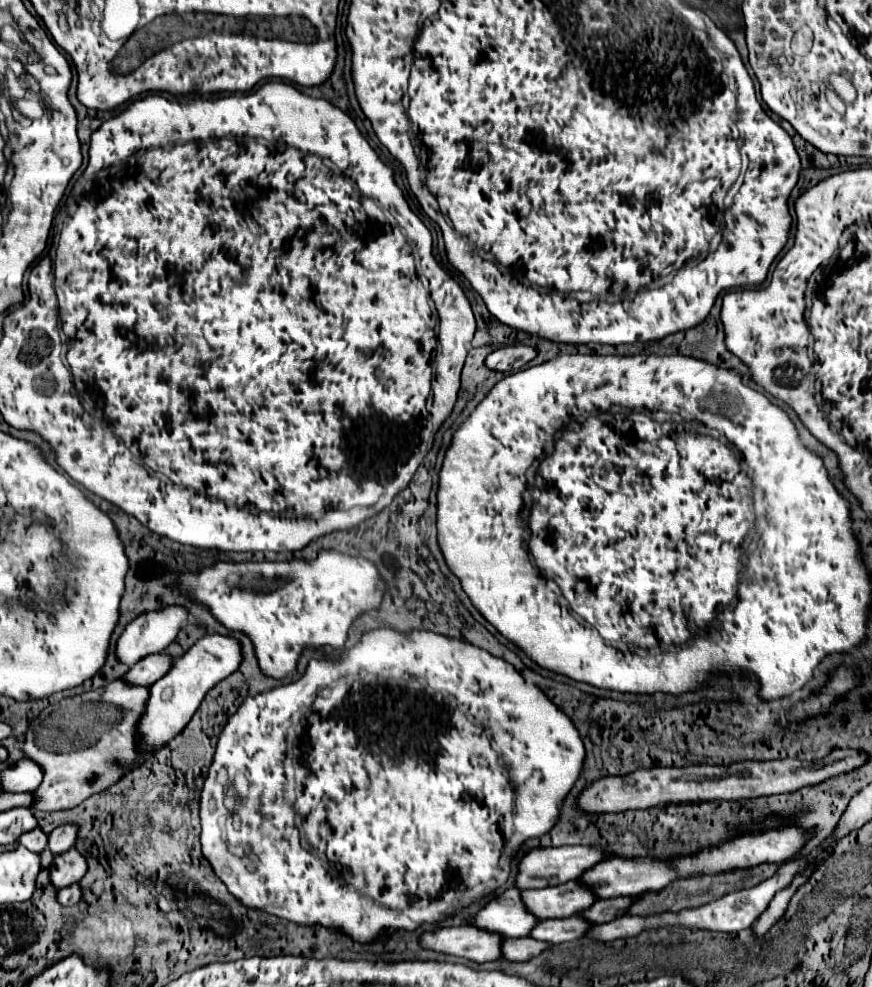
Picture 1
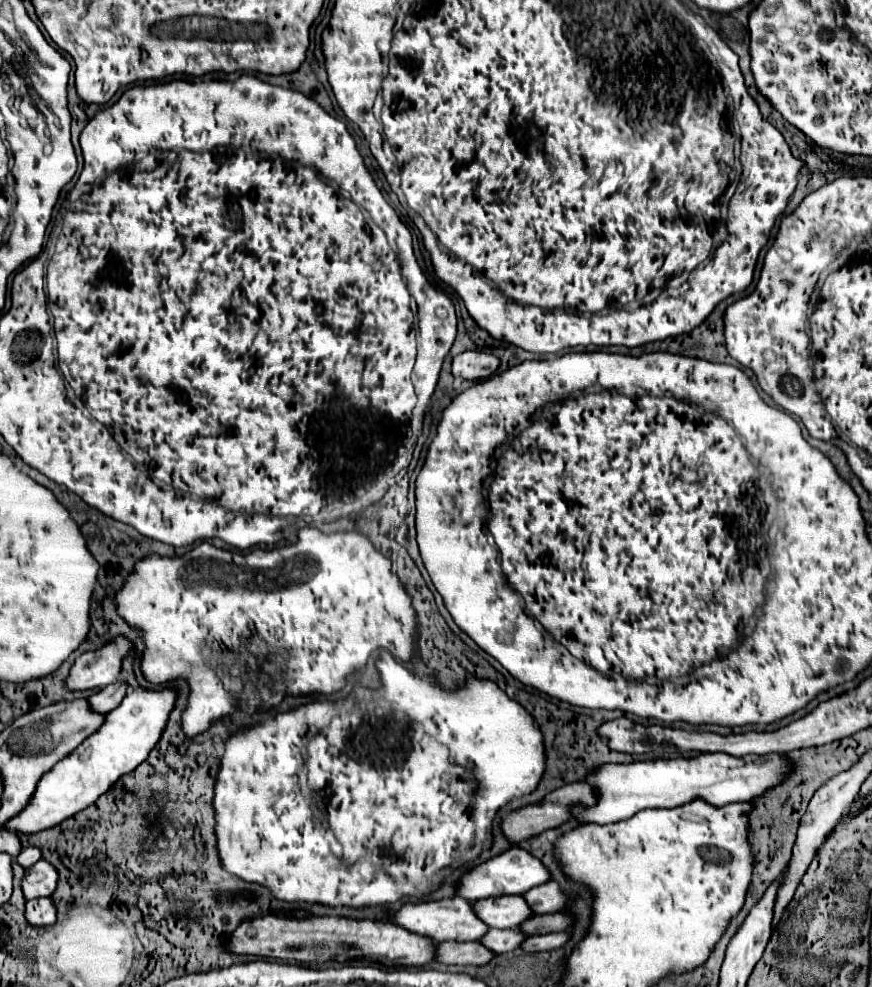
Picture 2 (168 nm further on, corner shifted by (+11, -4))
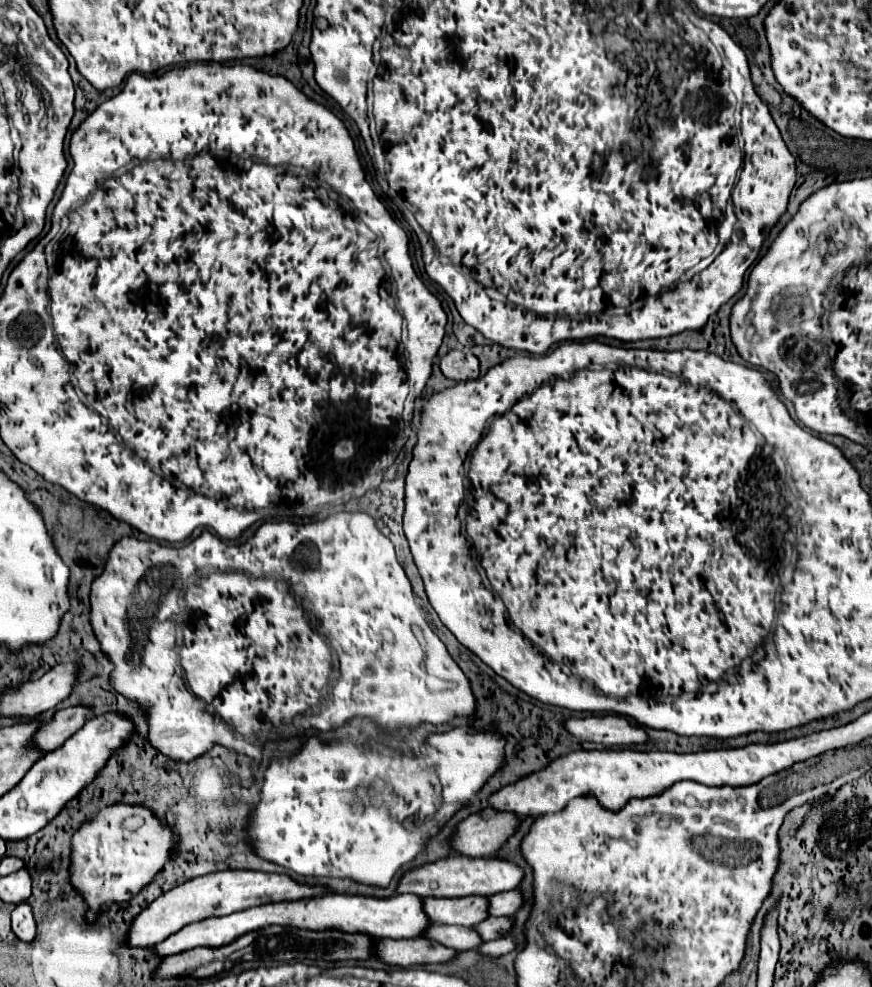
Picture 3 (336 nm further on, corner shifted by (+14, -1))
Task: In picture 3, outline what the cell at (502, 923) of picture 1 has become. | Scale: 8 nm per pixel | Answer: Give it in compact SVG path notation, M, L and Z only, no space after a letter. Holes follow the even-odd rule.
M319 895L307 897L297 901L281 901L281 903L267 903L253 907L249 911L237 911L229 917L209 917L197 923L189 923L181 931L169 935L161 945L155 945L157 953L163 957L175 955L177 951L187 951L189 947L221 947L243 935L245 931L257 931L267 925L289 925L289 927L305 927L305 929L325 929L337 927L343 931L361 931L373 937L389 937L389 939L403 939L403 937L421 937L433 921L429 919L423 899L417 895L393 895L389 899L375 899L375 897L349 897L349 895Z

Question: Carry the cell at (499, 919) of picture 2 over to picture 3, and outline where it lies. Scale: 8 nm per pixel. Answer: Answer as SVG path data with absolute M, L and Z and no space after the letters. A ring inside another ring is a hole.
M481 895L469 897L443 897L443 899L423 899L425 911L433 923L477 927L489 917L489 899Z

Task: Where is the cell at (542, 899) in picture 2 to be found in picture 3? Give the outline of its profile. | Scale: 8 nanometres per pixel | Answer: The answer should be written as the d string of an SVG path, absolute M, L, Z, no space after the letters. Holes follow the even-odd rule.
M519 889L507 891L507 893L497 893L489 897L489 915L515 915L523 907L523 893Z

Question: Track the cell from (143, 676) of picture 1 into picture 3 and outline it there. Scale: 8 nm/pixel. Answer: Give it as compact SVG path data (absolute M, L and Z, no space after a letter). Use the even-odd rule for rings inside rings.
M75 705L75 707L57 711L55 717L47 725L43 725L43 729L35 735L37 747L47 749L47 751L61 747L75 731L79 731L87 723L91 713L93 711L87 705L83 705L83 707Z

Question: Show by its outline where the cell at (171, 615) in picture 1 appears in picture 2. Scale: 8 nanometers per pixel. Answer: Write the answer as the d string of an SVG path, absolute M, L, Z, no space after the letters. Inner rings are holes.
M116 638L108 646L102 646L94 652L84 652L76 658L70 674L64 680L64 686L70 692L104 688L114 684L120 676L120 662L130 654L130 642L126 638Z

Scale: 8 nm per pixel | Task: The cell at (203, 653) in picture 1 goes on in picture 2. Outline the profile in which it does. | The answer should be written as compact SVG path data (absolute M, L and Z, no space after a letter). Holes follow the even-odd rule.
M130 688L120 706L106 714L100 730L88 736L76 750L72 750L72 754L68 754L64 760L52 766L44 778L40 778L36 784L36 794L32 794L32 802L28 802L28 806L16 814L16 818L10 818L4 828L16 834L36 834L94 804L98 796L110 790L120 776L136 770L148 758L150 750L156 746L162 730L166 728L174 700L176 692L168 688L160 692Z

